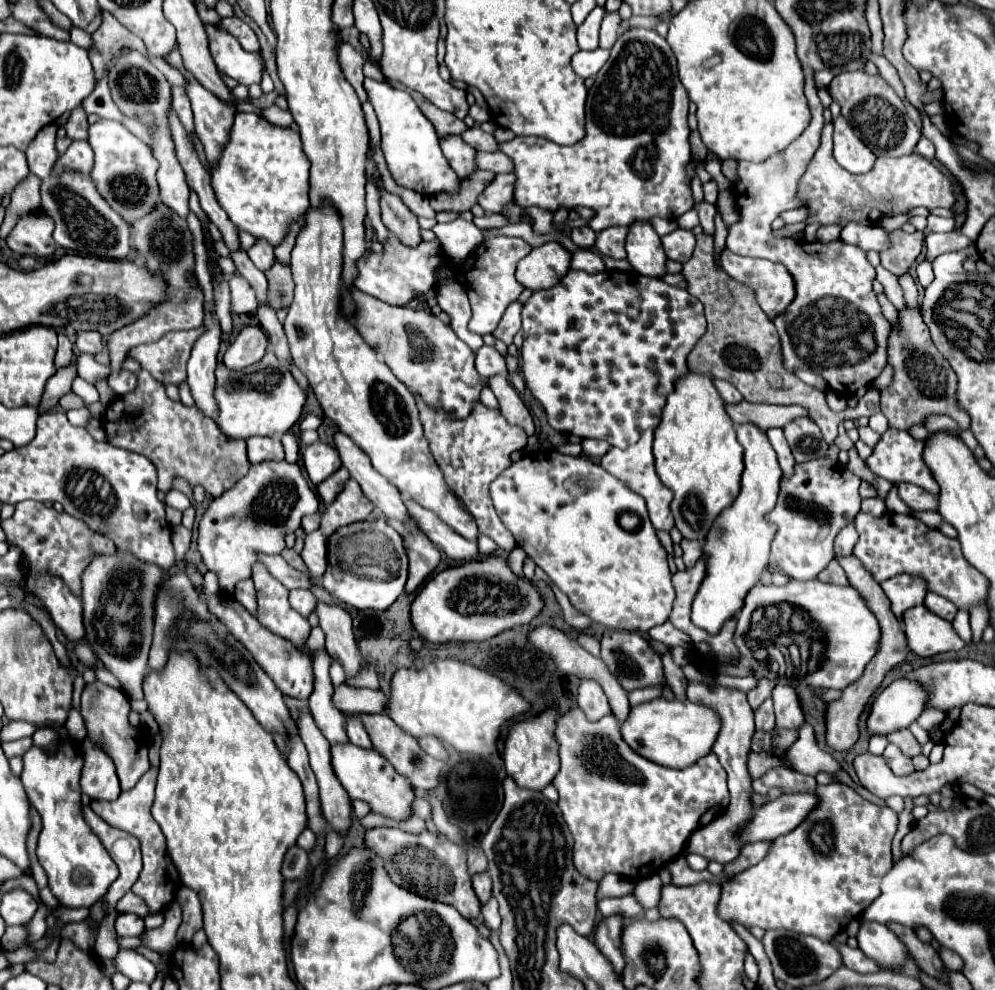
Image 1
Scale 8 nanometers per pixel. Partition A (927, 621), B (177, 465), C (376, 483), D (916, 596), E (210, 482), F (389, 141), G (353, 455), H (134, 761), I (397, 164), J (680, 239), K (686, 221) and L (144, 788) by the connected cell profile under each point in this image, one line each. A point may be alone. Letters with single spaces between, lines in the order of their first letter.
A
B E
C G
D
F I
H
J
K
L

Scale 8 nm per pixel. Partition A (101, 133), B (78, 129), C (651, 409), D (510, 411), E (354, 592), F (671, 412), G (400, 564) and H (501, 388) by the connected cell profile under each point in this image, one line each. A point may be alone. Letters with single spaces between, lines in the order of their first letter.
A
B
C
D H
E G
F

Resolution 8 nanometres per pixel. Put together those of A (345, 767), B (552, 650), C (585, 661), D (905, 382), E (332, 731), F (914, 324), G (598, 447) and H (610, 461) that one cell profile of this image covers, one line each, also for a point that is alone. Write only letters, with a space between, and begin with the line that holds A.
A
B C
D F
E
G
H

